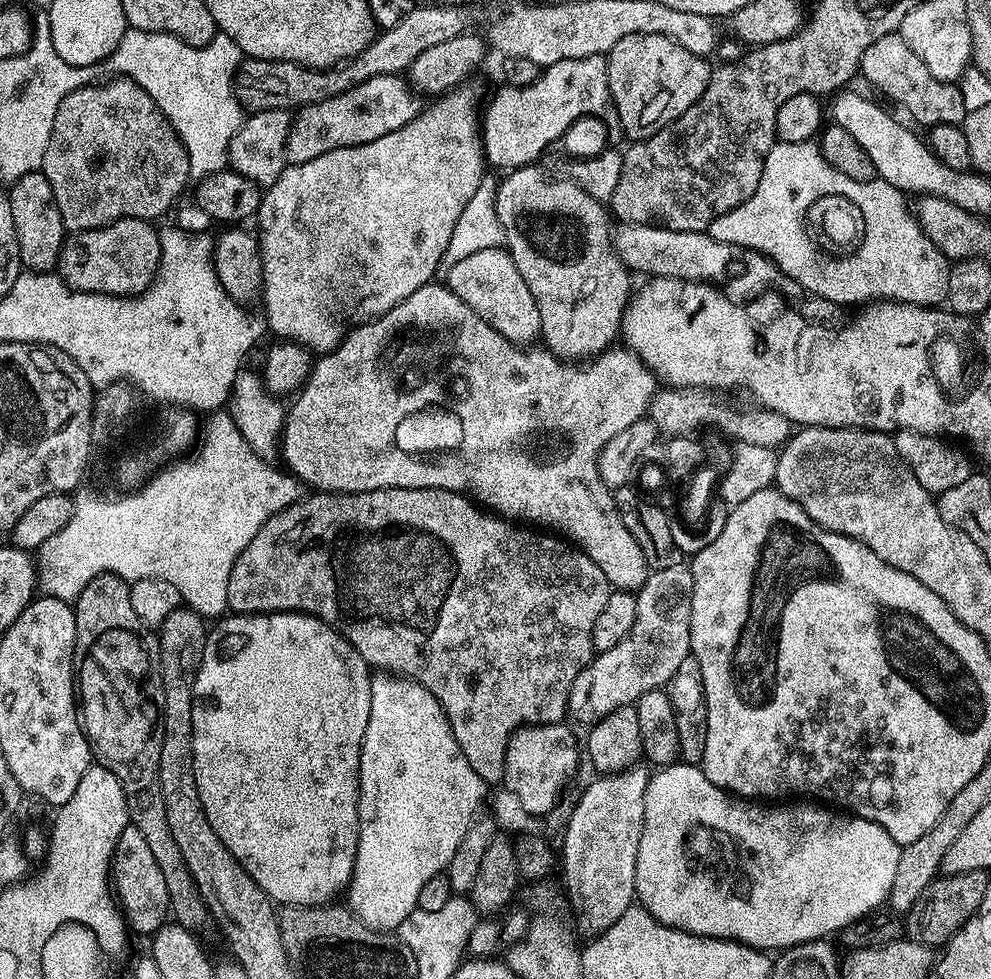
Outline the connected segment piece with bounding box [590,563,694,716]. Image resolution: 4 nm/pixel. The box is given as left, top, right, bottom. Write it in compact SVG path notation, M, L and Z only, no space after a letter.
M678 563L669 568L656 568L649 571L647 582L640 587L636 596L638 614L634 618L632 633L622 642L618 642L618 646L614 646L614 650L601 652L592 661L594 676L590 676L590 678L596 680L596 682L604 682L604 700L600 704L598 702L594 704L596 708L604 706L602 715L610 714L627 704L635 705L636 701L642 698L642 694L646 694L655 688L664 688L667 685L668 680L674 674L674 670L678 670L680 663L692 651L690 610L692 609L693 594L694 578L692 577L691 567Z

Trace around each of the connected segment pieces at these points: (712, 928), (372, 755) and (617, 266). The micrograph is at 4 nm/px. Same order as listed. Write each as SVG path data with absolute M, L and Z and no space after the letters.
M664 766L659 769L660 776L653 775L650 783L646 786L646 794L644 795L644 821L642 822L642 838L638 842L638 858L636 859L636 869L634 870L634 882L636 883L636 900L639 907L645 908L650 915L658 922L664 923L671 928L677 928L683 932L689 932L695 936L706 936L709 940L735 940L737 944L746 944L750 948L758 948L761 950L783 950L792 948L795 944L801 944L807 940L822 940L831 937L831 932L836 934L843 933L847 924L852 924L856 920L863 920L875 913L879 904L883 905L890 894L890 886L894 886L894 874L898 874L898 858L900 857L901 845L894 843L890 838L890 834L886 834L882 830L882 826L877 824L869 824L862 822L860 817L851 814L845 815L845 820L840 816L828 816L829 809L824 806L816 806L820 808L801 808L801 803L794 802L791 808L763 808L763 803L753 803L751 799L739 798L734 794L730 794L717 790L713 784L709 784L708 780L702 775L701 769L696 766Z
M395 674L373 675L372 693L370 694L370 722L366 726L362 754L360 755L360 809L358 810L360 837L358 838L358 850L352 871L352 882L346 889L346 897L348 896L346 904L350 911L355 916L359 916L360 921L376 932L395 933L401 922L411 912L416 911L418 894L422 891L422 886L426 886L426 882L430 882L430 878L441 875L454 858L462 838L466 838L468 827L472 825L473 820L477 819L478 813L481 811L479 808L480 803L484 800L484 791L486 791L485 782L482 778L478 778L478 774L474 774L474 766L470 766L470 762L466 762L466 754L462 754L462 750L454 738L454 730L438 702L438 698L434 698L434 694L430 694L430 690L426 690L416 681L403 676Z
M540 166L513 168L505 176L508 177L504 181L501 179L497 185L496 209L498 210L498 218L504 227L507 251L511 252L514 258L514 266L518 266L518 274L522 274L526 286L530 286L530 294L534 294L534 302L538 302L538 318L540 319L540 334L543 347L565 362L591 361L599 356L601 352L606 352L613 347L615 340L612 339L617 339L620 330L620 319L624 316L624 308L628 305L630 293L634 288L634 284L628 281L628 276L630 277L629 268L620 261L620 257L616 255L615 248L612 247L610 224L608 228L608 220L610 221L609 209L601 201L590 198L590 194L586 194L586 190L582 190L574 182L565 180L556 174L547 176L540 169Z

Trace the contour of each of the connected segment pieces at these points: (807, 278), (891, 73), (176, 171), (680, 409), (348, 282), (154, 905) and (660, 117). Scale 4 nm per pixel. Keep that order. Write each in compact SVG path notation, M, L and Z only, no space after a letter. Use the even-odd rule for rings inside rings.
M807 140L797 144L772 145L770 154L764 163L762 178L758 182L758 190L742 206L730 210L719 216L708 229L708 235L723 244L734 244L737 249L751 250L753 253L768 257L781 273L784 272L796 284L801 284L808 291L809 297L817 300L827 300L829 305L856 304L871 301L873 298L885 300L901 300L907 304L923 304L925 306L940 306L948 299L950 290L950 274L952 269L948 257L925 234L920 227L915 215L904 205L905 197L896 189L886 186L884 181L877 178L870 182L854 182L854 178L846 178L846 174L824 159L821 145ZM824 192L844 192L844 196L852 196L865 214L873 216L875 223L870 230L870 244L866 250L861 250L853 258L842 258L817 251L817 247L804 231L806 214L804 207L816 196L824 196Z
M896 32L886 34L866 50L860 63L860 72L880 92L885 92L896 104L901 104L918 123L923 126L933 124L963 125L968 115L969 105L964 105L964 96L956 89L955 83L939 80L930 74L926 62L906 46L904 39Z
M112 78L109 84L89 82L62 100L58 118L54 118L50 146L46 146L42 171L50 182L50 190L54 190L54 202L58 202L58 214L62 214L65 233L75 234L119 220L156 222L175 202L184 183L190 180L190 157L171 122L161 114L153 100L131 80Z
M662 390L653 396L648 404L646 413L647 419L652 421L656 427L657 433L665 437L673 436L691 436L699 433L699 428L713 428L716 432L721 432L724 436L736 436L739 442L750 442L753 446L766 446L767 448L777 449L787 441L788 437L793 435L794 425L792 421L786 419L782 414L772 412L768 408L751 406L752 408L731 408L724 400L719 400L719 395L713 394L708 390Z
M461 86L452 89L451 92L445 92L443 96L433 99L432 104L423 109L420 115L415 116L410 122L406 122L406 126L402 126L398 130L394 130L390 134L382 134L382 138L378 138L374 142L366 142L359 144L353 148L339 148L338 150L330 150L330 154L322 154L318 158L314 158L310 162L302 162L301 164L288 164L284 169L284 173L278 178L278 182L274 182L267 188L267 190L260 197L260 208L257 210L254 217L254 224L260 227L258 231L258 243L260 245L260 275L262 277L262 300L264 296L263 315L266 317L267 327L270 332L278 336L281 341L295 341L301 344L304 348L311 350L316 354L323 354L332 352L340 344L344 343L345 337L350 332L350 326L361 326L375 320L377 317L385 316L390 310L394 310L394 306L398 306L402 302L406 302L406 298L410 298L410 294L414 294L414 290L418 290L422 286L433 283L436 271L441 271L444 255L450 246L450 237L454 234L454 222L458 222L458 217L462 215L462 210L466 210L466 202L470 202L470 198L474 198L474 190L478 190L478 186L486 179L486 161L484 159L484 141L482 139L482 120L478 115L478 108L476 112L476 92L469 86Z
M131 826L122 830L116 843L116 854L112 858L110 876L114 881L115 895L122 905L124 919L133 929L136 927L142 935L151 937L169 923L172 907L170 890L166 890L166 878L162 878L162 866L158 866L158 862L154 859L142 830Z
M626 34L626 38L614 42L612 49L606 53L606 59L612 103L616 105L623 135L632 136L628 138L640 138L655 132L657 128L665 128L671 120L690 110L690 106L702 98L714 71L713 65L708 65L705 57L686 50L686 46L662 34Z

